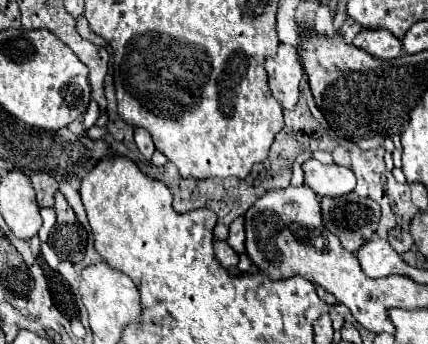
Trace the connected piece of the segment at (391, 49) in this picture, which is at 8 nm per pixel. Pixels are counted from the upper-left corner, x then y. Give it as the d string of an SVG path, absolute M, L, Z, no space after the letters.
M361 29L353 43L377 59L395 59L401 55L401 41L389 35L389 31Z

